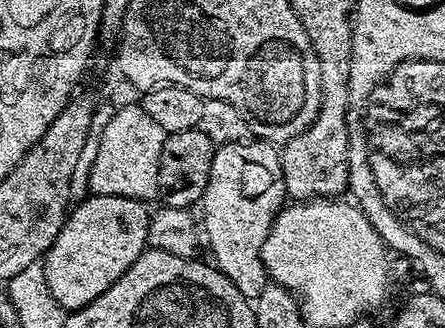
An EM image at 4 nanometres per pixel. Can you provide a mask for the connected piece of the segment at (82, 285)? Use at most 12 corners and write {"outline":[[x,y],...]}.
{"outline":[[90,195],[42,261],[67,311],[148,246],[147,202]]}

